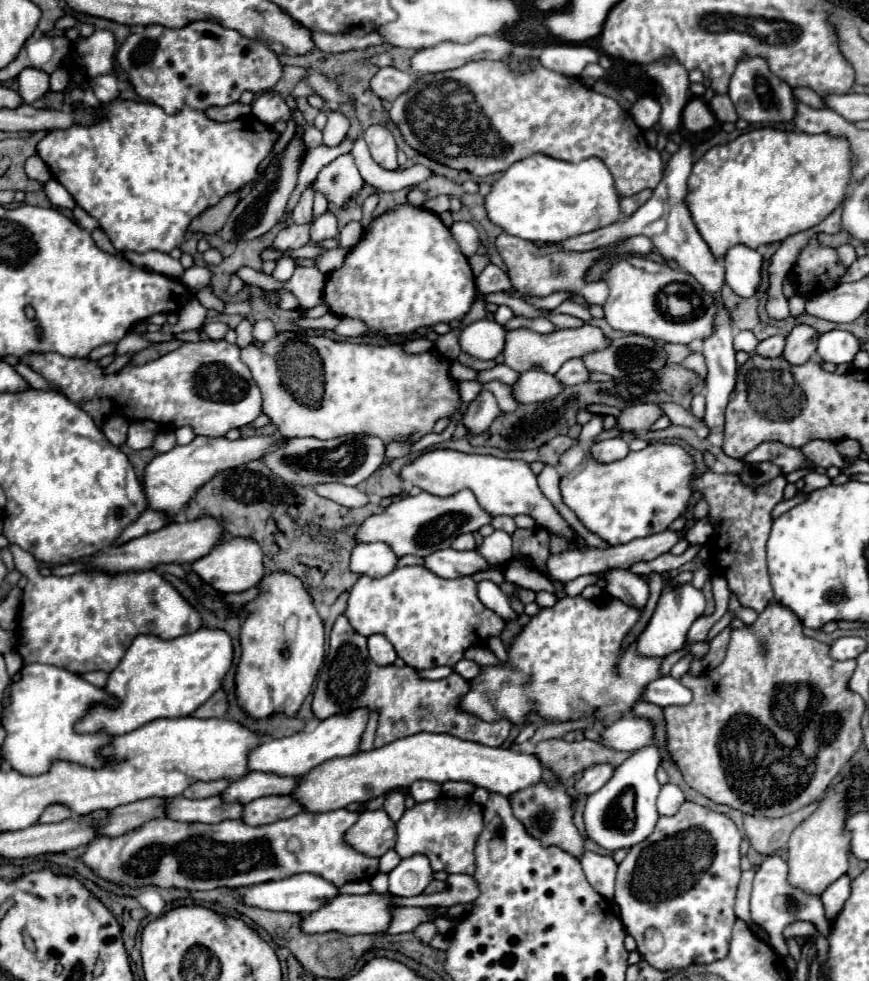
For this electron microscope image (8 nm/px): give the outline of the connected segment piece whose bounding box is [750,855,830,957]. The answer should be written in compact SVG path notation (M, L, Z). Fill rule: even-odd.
M770 855L762 861L762 865L758 867L756 871L756 877L754 877L754 891L752 891L752 899L750 899L750 913L752 913L752 921L758 923L760 927L764 927L768 933L770 933L770 945L772 949L786 957L788 955L788 945L784 943L782 939L782 929L792 923L792 921L812 921L818 925L820 933L824 937L830 935L830 927L826 925L826 919L824 919L824 907L822 907L822 901L820 897L810 897L806 895L804 891L800 889L794 889L788 885L786 881L786 873L788 873L788 867L786 863L778 857L778 855Z

